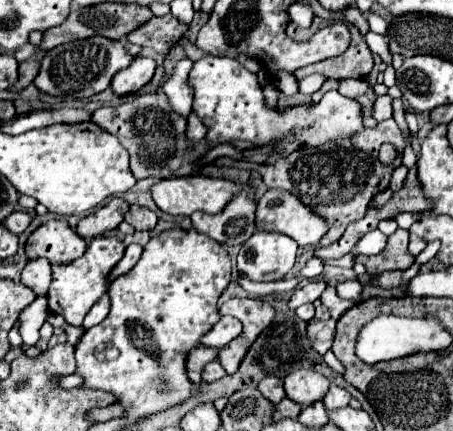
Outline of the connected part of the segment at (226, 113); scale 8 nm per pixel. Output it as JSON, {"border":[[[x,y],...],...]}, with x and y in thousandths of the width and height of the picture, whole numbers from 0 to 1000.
{"border":[[[453,128],[426,146],[417,169],[417,197],[430,211],[426,258],[461,295],[461,336],[501,332],[510,323],[545,323],[563,341],[607,332],[616,318],[634,318],[634,332],[656,327],[660,336],[709,336],[717,327],[744,327],[801,299],[797,248],[784,230],[757,225],[748,211],[722,211],[700,244],[647,248],[620,262],[616,253],[589,253],[572,183],[545,165],[523,137]]]}

